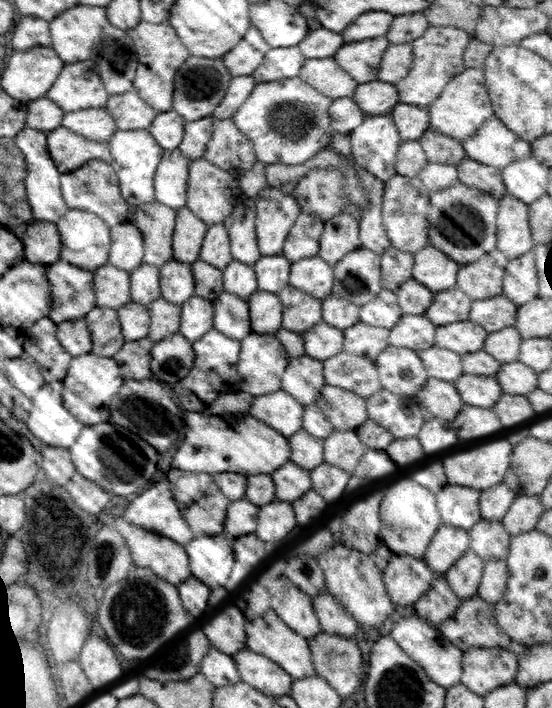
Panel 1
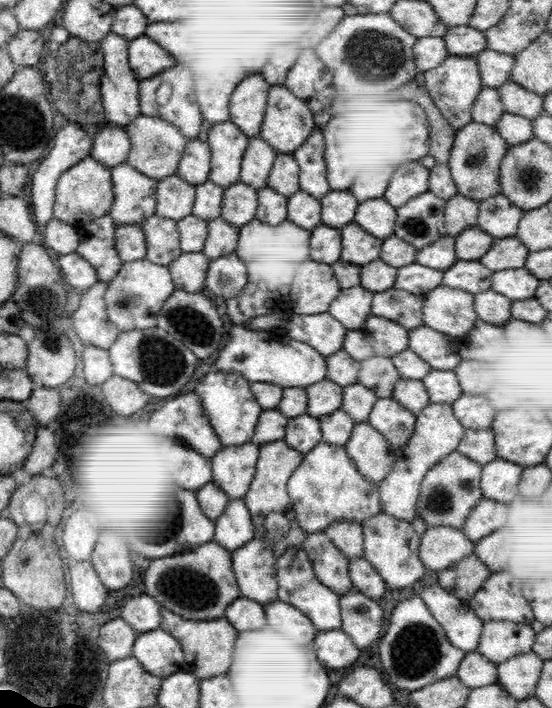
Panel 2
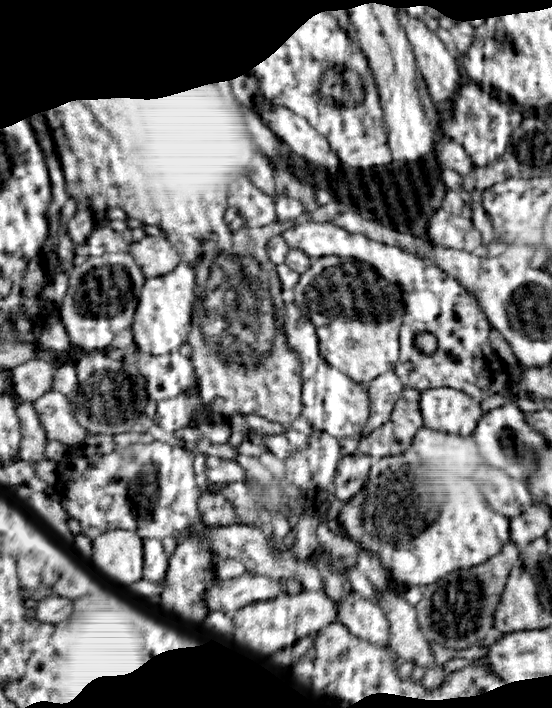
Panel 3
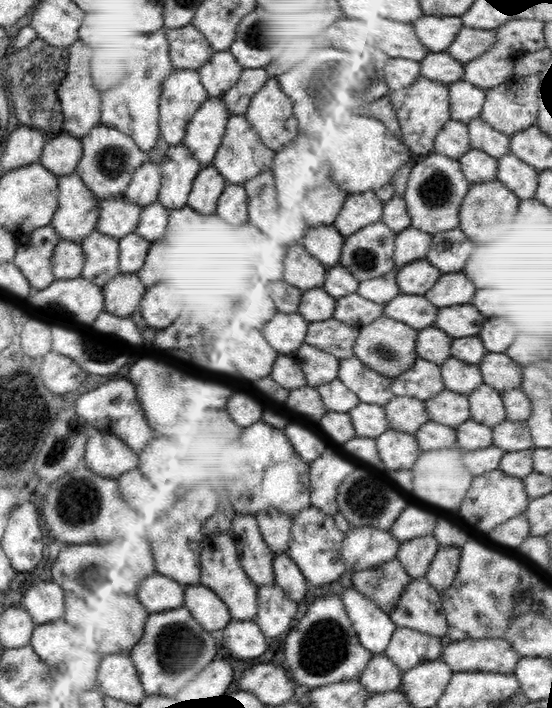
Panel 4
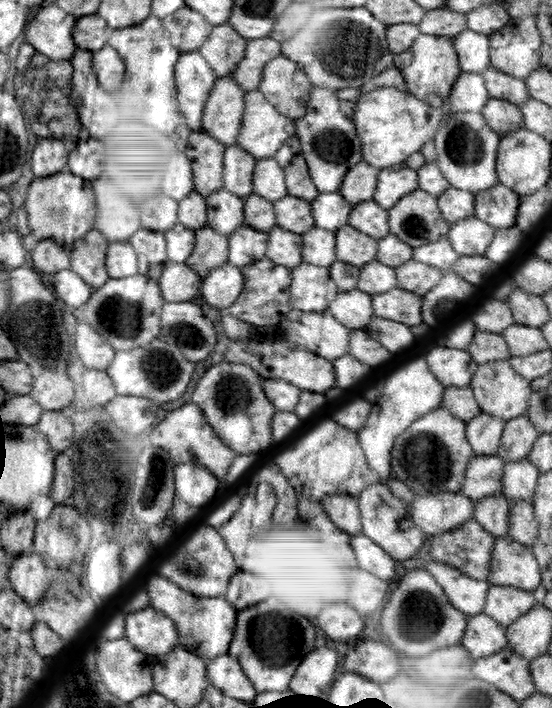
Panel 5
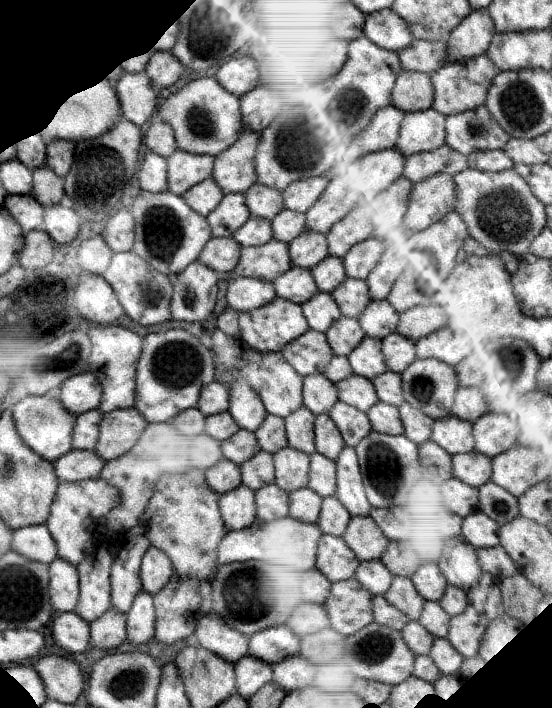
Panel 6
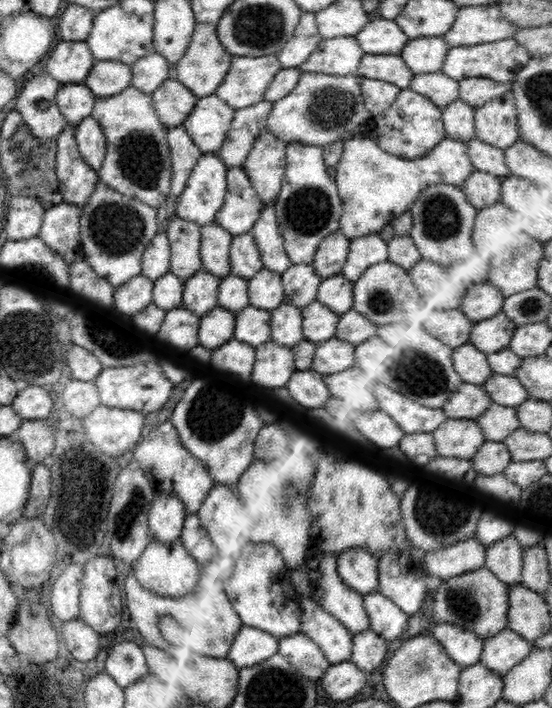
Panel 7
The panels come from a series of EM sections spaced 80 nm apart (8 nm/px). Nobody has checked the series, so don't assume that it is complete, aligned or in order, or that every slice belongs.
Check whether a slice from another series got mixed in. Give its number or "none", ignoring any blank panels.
3

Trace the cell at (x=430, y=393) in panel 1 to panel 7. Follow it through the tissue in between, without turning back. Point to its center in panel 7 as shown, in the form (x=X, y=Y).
(x=468, y=402)

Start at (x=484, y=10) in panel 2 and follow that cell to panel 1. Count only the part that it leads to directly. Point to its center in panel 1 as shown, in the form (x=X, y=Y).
(x=396, y=63)

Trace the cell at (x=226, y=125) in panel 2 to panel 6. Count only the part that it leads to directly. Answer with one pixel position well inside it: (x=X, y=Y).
(x=338, y=200)

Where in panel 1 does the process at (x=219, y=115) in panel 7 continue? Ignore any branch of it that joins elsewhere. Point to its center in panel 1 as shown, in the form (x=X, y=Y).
(x=167, y=129)

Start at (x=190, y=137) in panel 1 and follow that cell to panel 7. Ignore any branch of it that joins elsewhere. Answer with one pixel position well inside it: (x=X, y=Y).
(x=249, y=124)

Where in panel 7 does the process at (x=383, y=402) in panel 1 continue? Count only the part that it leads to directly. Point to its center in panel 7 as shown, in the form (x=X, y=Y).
(x=409, y=416)

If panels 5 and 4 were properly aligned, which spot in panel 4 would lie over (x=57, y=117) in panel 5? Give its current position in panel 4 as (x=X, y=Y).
(x=42, y=108)

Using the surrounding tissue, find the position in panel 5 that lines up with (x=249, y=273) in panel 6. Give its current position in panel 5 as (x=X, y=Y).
(x=207, y=277)

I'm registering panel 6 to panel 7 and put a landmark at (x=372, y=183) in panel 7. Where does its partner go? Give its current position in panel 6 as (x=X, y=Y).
(x=480, y=298)

